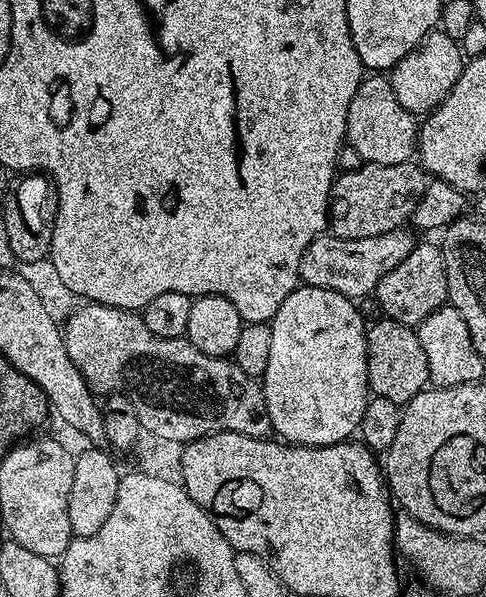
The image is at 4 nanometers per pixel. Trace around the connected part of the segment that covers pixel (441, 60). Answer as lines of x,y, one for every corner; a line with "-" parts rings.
432,34
410,52
401,62
390,69
389,79
393,86
393,94
397,94
397,102
405,106
416,118
426,117
453,90
457,78
461,78
465,57
460,45
442,34

